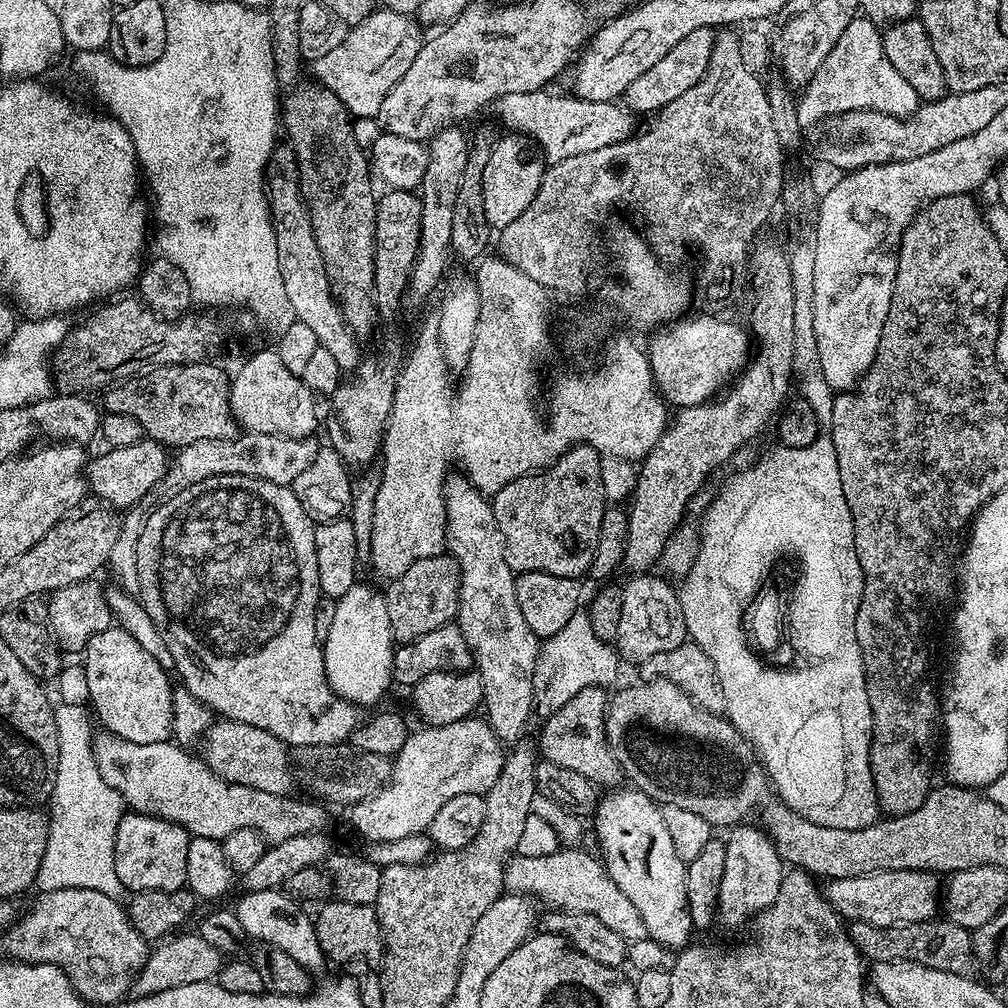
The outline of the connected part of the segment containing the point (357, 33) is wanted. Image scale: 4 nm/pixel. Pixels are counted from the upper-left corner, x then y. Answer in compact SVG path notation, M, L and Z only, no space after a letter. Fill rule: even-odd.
M377 7L370 18L351 25L344 41L334 46L330 54L322 54L322 58L311 61L315 83L329 88L353 117L379 117L382 98L390 94L402 74L410 70L414 58L418 58L422 43L420 31L421 25L412 16Z

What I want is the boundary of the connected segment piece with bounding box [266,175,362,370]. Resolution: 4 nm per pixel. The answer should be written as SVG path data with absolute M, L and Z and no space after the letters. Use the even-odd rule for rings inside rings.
M276 176L267 181L268 206L272 213L272 225L278 242L278 270L282 270L282 282L286 286L286 298L290 298L293 317L299 323L310 326L321 348L330 350L341 370L355 369L362 359L361 341L352 333L340 309L340 301L332 295L328 280L328 266L312 229L312 216L300 193L297 177Z

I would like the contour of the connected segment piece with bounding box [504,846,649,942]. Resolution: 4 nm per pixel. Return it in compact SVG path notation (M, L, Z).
M564 846L554 854L546 854L546 858L526 858L516 854L504 866L504 887L509 893L535 898L541 905L552 910L577 912L578 914L594 914L610 930L629 942L649 939L646 922L642 922L642 914L632 905L630 898L618 890L618 882L610 878L603 863L595 855L579 852L576 846Z

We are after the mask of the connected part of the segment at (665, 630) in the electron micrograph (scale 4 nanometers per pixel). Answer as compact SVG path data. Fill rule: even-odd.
M636 574L631 577L629 584L623 585L622 619L618 622L618 634L614 641L614 648L619 659L629 660L633 666L643 664L646 658L654 658L654 654L666 654L666 650L674 650L674 646L682 646L688 640L686 622L682 618L680 597L675 587L671 588L666 581L656 574Z

